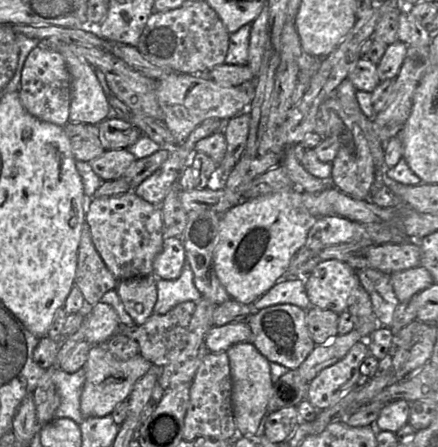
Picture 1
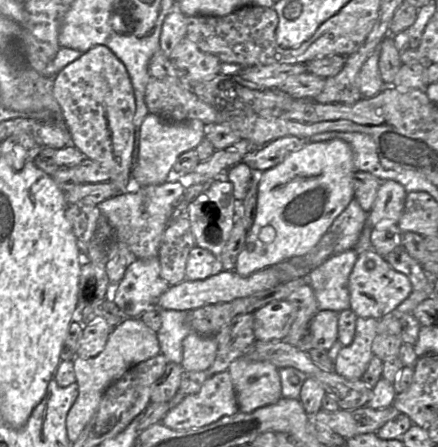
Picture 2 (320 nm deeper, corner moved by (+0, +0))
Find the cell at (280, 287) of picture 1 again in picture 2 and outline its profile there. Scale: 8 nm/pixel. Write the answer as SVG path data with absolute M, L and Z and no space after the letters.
M354 248L333 254L309 272L307 283L314 290L318 311L350 309L349 276L358 254Z

